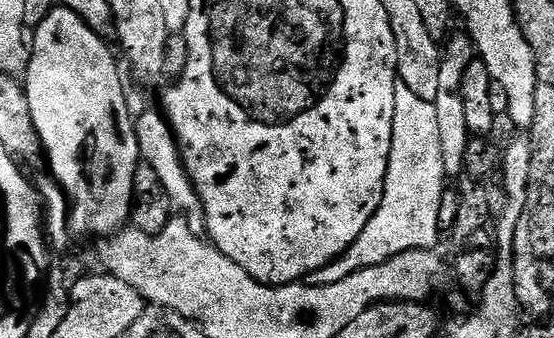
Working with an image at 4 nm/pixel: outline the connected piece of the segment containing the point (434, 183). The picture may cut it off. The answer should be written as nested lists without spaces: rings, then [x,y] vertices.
[[[399,83],[395,87],[395,119],[389,170],[379,207],[367,227],[363,227],[359,239],[351,243],[342,257],[336,257],[323,268],[310,273],[308,284],[339,283],[339,279],[347,279],[347,275],[365,269],[365,261],[378,265],[403,251],[433,249],[437,233],[442,232],[439,207],[441,197],[447,191],[445,183],[447,176],[443,165],[443,148],[439,141],[438,116],[433,102],[419,99],[411,87]]]

